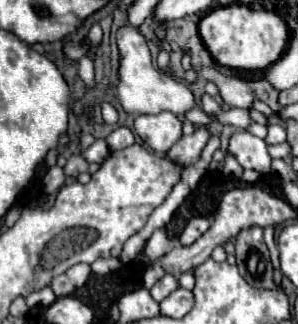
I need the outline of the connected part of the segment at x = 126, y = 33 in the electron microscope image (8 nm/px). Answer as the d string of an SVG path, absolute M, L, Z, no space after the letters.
M127 24L117 30L117 48L119 48L119 84L117 84L117 98L127 114L159 114L159 112L173 112L185 114L193 108L193 94L185 82L173 80L167 72L153 68L151 52L147 40L139 32L139 28Z

